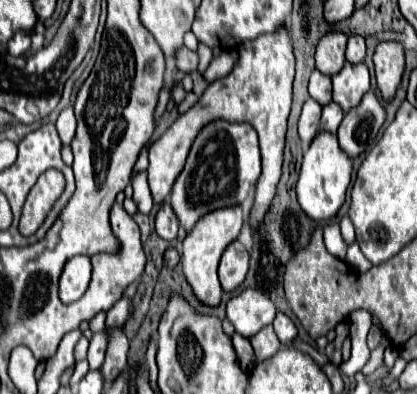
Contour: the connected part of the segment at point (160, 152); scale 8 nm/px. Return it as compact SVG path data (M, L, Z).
M279 30L275 34L263 34L247 44L239 46L239 62L233 72L225 78L219 78L207 86L203 96L195 106L191 106L185 114L181 114L167 132L151 142L149 146L149 188L155 204L161 204L171 192L171 184L175 176L183 170L183 160L187 158L187 148L191 148L191 140L195 132L203 128L203 124L223 118L229 122L249 122L259 132L263 172L255 188L255 202L249 214L249 228L259 228L271 202L275 198L275 188L281 180L283 166L283 146L285 146L285 130L291 102L291 84L295 76L295 58L291 50L291 38L287 30Z

